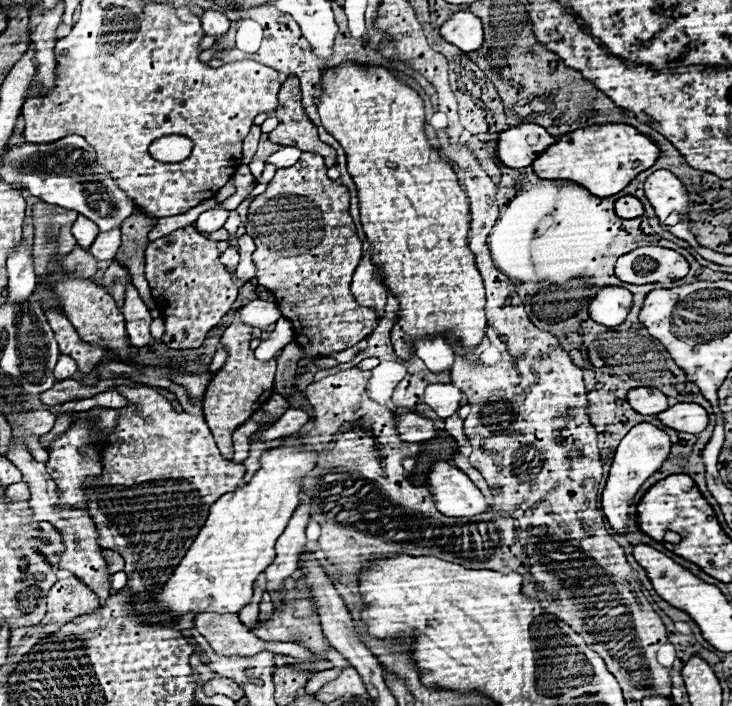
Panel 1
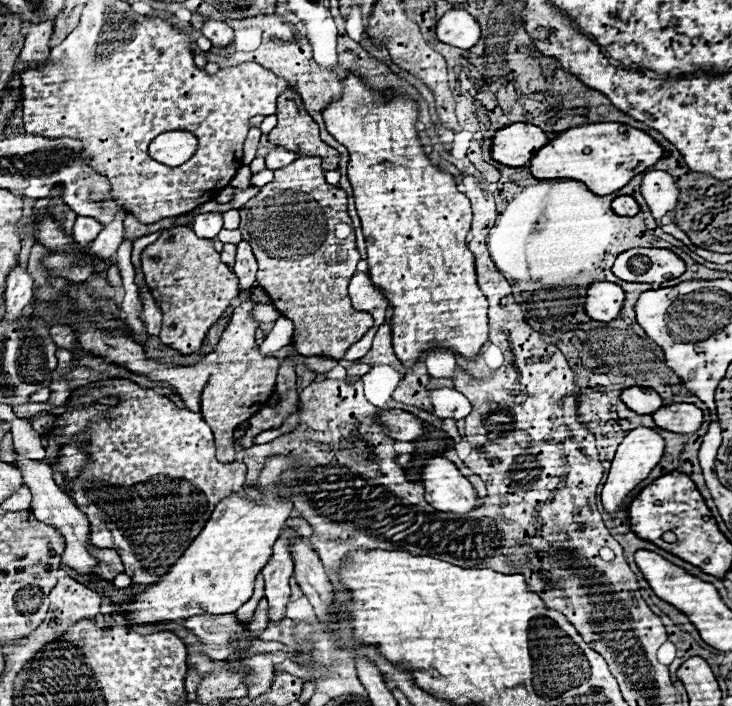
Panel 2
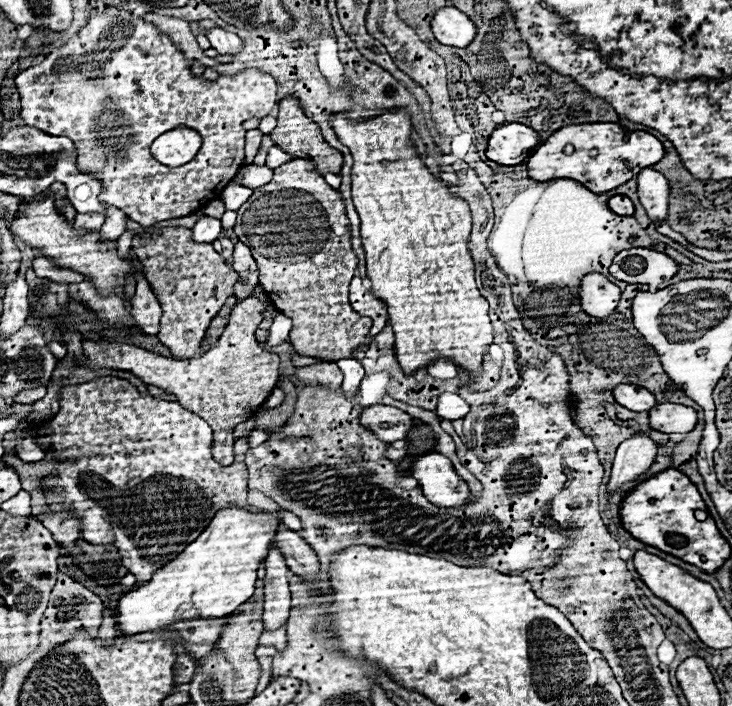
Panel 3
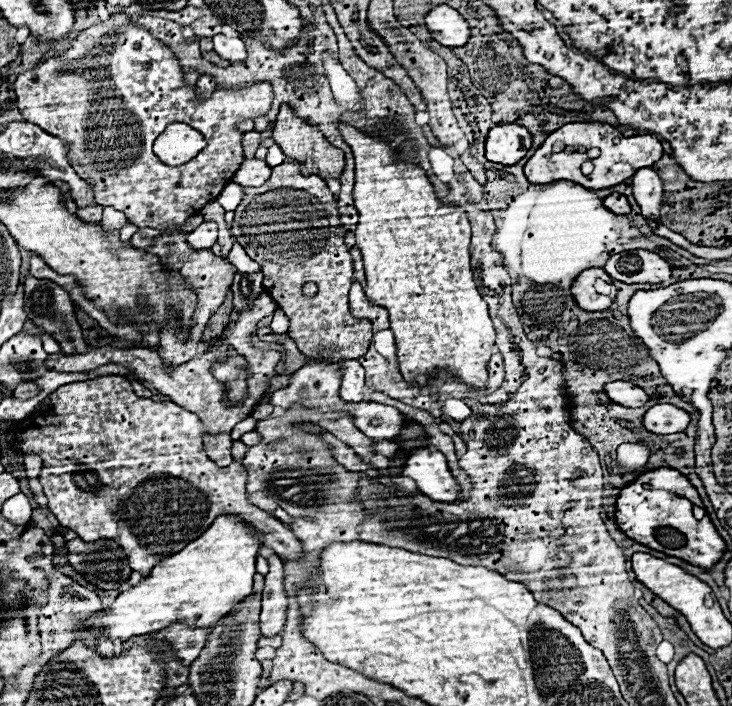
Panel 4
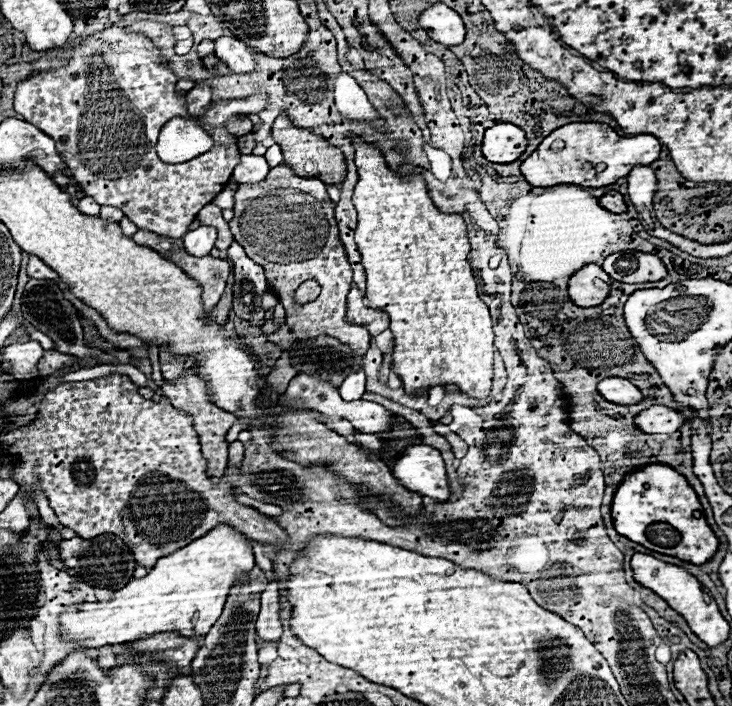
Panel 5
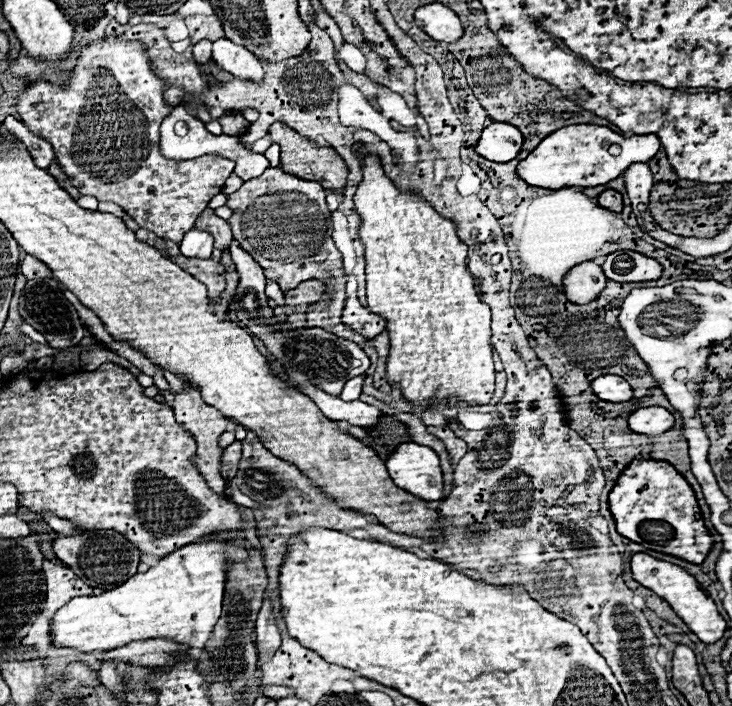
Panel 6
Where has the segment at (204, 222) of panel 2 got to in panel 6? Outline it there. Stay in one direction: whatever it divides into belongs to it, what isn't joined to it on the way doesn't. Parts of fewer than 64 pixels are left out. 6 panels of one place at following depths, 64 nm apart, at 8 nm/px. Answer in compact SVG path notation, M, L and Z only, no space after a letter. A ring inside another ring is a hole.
M190 230L180 242L182 254L192 258L210 258L212 248L214 248L214 236L206 230Z

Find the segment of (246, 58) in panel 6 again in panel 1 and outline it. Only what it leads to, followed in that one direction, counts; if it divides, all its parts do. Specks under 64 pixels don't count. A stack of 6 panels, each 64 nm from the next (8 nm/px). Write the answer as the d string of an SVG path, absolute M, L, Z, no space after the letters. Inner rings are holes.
M204 10L204 16L202 16L202 28L208 36L214 36L214 38L220 38L228 32L230 28L230 20L222 14L222 12L216 12L216 10Z

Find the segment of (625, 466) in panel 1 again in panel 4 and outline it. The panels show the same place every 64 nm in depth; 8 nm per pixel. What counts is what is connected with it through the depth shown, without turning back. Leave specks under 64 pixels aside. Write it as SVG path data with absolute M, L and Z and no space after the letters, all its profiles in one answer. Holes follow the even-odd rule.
M624 442L624 444L620 444L618 454L616 454L620 476L640 472L648 464L648 458L650 458L650 446L646 446L644 442Z

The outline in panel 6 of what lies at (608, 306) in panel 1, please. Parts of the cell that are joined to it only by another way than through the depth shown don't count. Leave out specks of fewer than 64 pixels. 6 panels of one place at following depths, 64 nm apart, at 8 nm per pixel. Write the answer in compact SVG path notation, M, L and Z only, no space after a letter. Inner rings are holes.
M588 260L586 264L578 264L578 268L572 268L564 276L564 292L574 304L594 302L606 288L606 284L608 278L604 276L602 268L592 260Z

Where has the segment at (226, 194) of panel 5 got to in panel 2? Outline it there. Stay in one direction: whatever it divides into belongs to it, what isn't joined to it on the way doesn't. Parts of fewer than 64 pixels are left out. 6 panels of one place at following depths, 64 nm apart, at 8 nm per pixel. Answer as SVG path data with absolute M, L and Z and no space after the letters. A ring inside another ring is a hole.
M250 186L248 190L234 190L234 196L232 196L232 202L234 202L234 208L242 208L242 204L246 204L248 198L252 198L254 194L260 192L260 187Z

